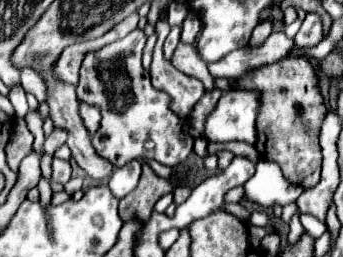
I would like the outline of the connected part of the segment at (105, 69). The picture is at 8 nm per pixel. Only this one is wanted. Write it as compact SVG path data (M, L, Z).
M135 28L123 40L117 40L97 52L89 52L81 66L77 84L79 100L95 104L101 110L99 130L93 134L93 146L109 162L131 162L135 158L153 158L175 168L193 152L193 136L183 118L171 110L171 96L151 86L149 72L141 66L145 46L143 30Z

